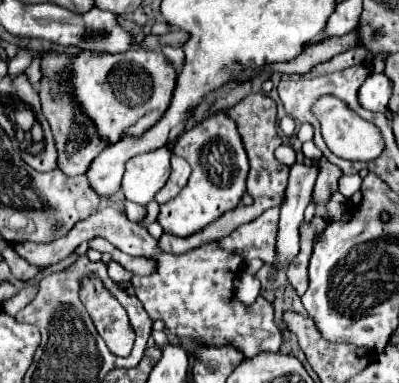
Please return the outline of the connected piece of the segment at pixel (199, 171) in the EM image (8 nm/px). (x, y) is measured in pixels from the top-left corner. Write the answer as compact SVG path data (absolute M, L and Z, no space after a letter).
M216 113L196 127L184 131L176 139L172 153L184 157L190 163L192 175L180 195L160 205L158 223L164 227L164 233L188 237L202 231L206 225L220 219L224 213L232 211L240 203L246 191L248 157L234 123L224 113Z

